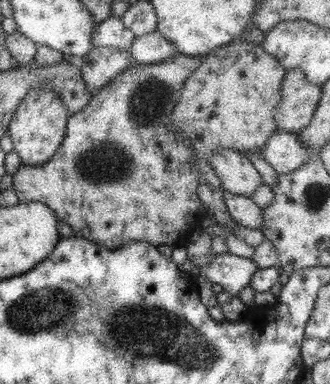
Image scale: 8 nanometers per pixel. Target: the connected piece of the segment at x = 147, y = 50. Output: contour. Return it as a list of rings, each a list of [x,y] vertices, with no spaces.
[[[158,31],[135,37],[129,49],[131,59],[138,64],[155,64],[173,58],[177,49]]]

